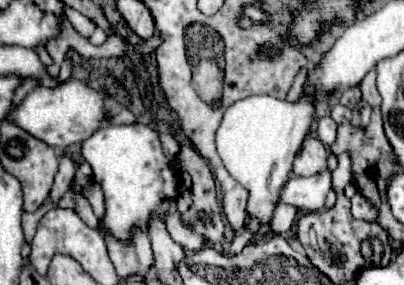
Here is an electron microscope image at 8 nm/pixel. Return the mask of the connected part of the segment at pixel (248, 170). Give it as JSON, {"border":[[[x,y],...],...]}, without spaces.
{"border":[[[302,92],[296,102],[276,100],[274,96],[248,96],[224,112],[220,128],[216,130],[216,148],[226,170],[250,192],[246,212],[254,224],[270,222],[280,190],[292,172],[294,156],[308,136],[314,114],[316,96],[308,92]]]}

